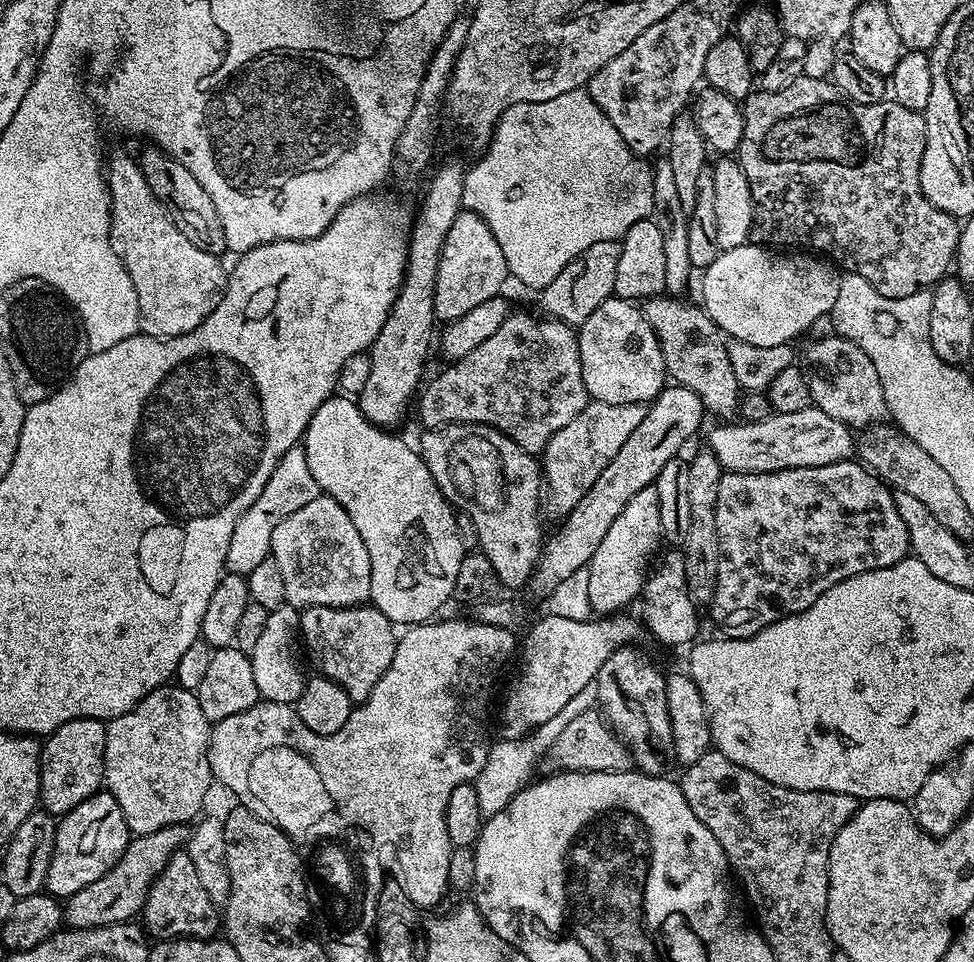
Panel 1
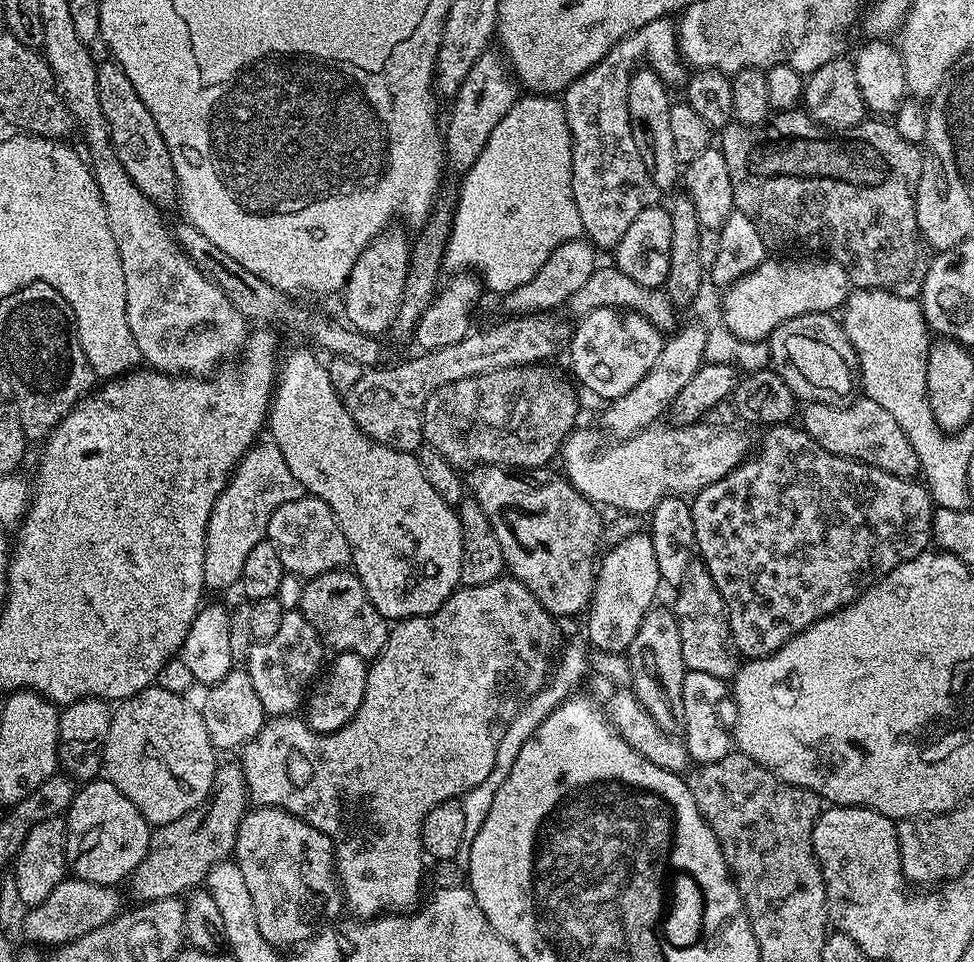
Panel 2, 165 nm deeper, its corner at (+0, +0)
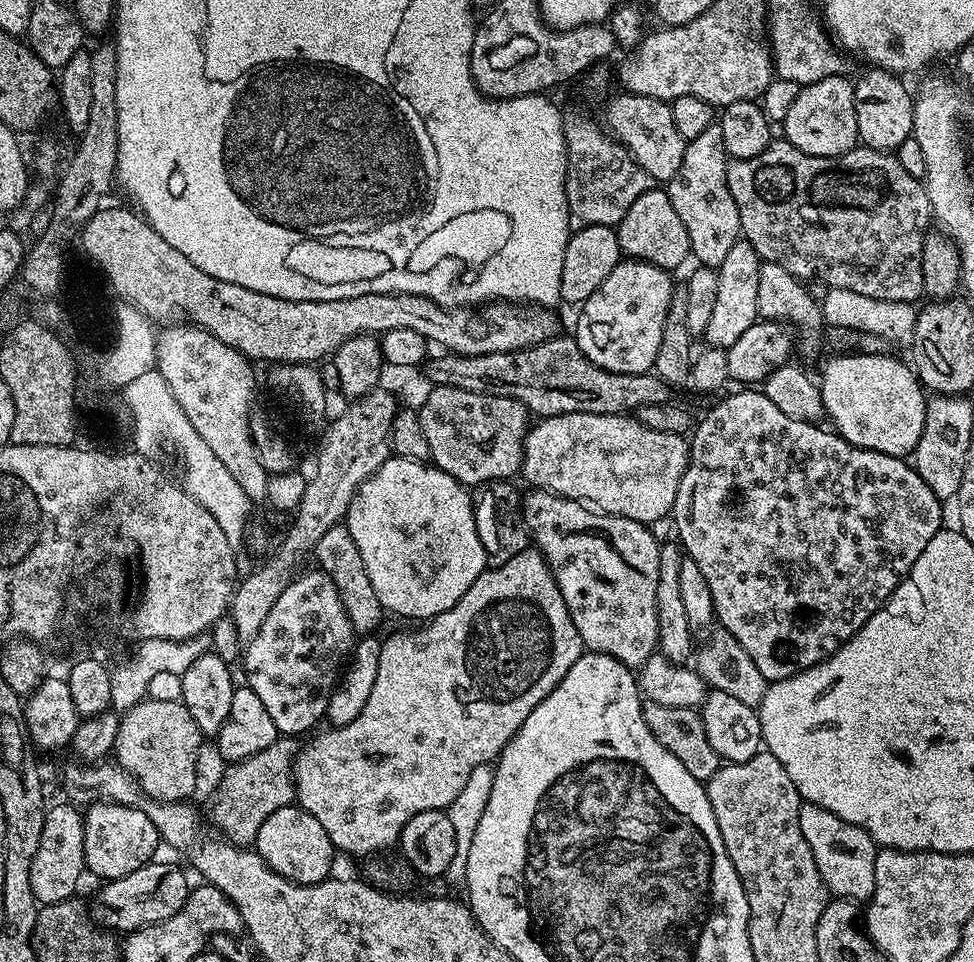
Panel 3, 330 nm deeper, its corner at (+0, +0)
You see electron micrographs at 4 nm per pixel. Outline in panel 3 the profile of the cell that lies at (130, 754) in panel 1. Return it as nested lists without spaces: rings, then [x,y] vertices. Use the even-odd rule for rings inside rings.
[[[149,698],[142,699],[130,710],[125,711],[119,717],[120,725],[118,726],[118,734],[114,749],[115,763],[119,764],[124,771],[132,775],[139,786],[141,793],[150,800],[158,800],[161,804],[178,804],[189,799],[188,795],[196,788],[196,763],[200,760],[200,743],[202,737],[198,730],[198,724],[194,722],[194,718],[190,718],[190,710],[186,710],[186,706],[181,701],[156,701]]]

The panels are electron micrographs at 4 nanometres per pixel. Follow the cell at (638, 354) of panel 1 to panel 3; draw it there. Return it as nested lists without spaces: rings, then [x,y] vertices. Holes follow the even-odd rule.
[[[631,258],[621,259],[620,263],[606,274],[606,278],[594,294],[584,301],[580,317],[576,320],[574,339],[576,345],[586,354],[590,362],[618,374],[638,374],[649,371],[655,365],[658,346],[662,343],[662,326],[666,322],[666,310],[670,308],[674,285],[667,271],[653,264]]]

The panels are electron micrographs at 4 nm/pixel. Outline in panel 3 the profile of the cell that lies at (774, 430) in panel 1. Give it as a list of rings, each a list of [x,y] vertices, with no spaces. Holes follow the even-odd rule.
[[[575,412],[545,416],[537,419],[524,437],[524,457],[519,475],[525,476],[533,489],[577,500],[608,516],[630,518],[639,524],[652,526],[655,520],[663,516],[665,519],[671,513],[678,494],[678,482],[682,482],[682,474],[688,465],[689,447],[689,441],[683,435],[651,429],[626,414],[611,416]]]

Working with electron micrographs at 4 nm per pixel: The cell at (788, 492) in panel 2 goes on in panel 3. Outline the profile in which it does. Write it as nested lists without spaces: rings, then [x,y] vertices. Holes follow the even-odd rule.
[[[736,391],[740,392],[718,401],[704,417],[699,417],[690,436],[688,465],[682,474],[682,482],[678,482],[678,494],[674,498],[670,520],[676,523],[676,532],[681,540],[679,543],[687,559],[694,561],[698,570],[702,570],[706,586],[710,586],[710,598],[714,598],[715,619],[719,627],[738,638],[742,650],[750,654],[754,666],[762,670],[765,680],[785,680],[818,662],[828,660],[845,642],[854,638],[858,630],[862,630],[864,623],[875,612],[887,604],[914,562],[918,562],[918,554],[926,550],[930,538],[934,538],[934,534],[938,534],[942,527],[942,502],[934,490],[922,482],[915,467],[907,459],[859,448],[843,440],[839,432],[827,427],[819,428],[819,423],[790,418],[782,414],[782,410],[778,410],[778,406],[774,406],[774,402],[770,402],[763,391]]]

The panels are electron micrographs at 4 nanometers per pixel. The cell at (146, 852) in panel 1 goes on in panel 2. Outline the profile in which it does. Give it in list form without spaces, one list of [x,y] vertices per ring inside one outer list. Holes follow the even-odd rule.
[[[221,763],[216,769],[216,777],[212,783],[210,794],[204,801],[194,810],[182,814],[182,818],[174,818],[174,822],[166,822],[153,831],[146,850],[146,858],[142,858],[142,862],[132,871],[130,877],[132,892],[137,896],[137,901],[161,900],[171,896],[180,898],[201,887],[204,879],[208,877],[209,870],[218,862],[229,859],[233,855],[238,826],[242,822],[244,813],[249,811],[249,808],[250,797],[244,781],[243,767],[239,763]]]

